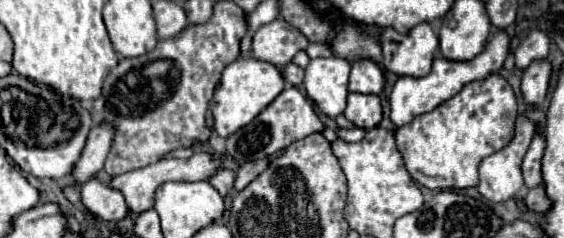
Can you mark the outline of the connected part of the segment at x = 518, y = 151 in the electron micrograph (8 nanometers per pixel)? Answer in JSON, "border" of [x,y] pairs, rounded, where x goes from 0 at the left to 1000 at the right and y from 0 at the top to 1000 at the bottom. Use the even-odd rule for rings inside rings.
{"border":[[[920,487],[906,605],[853,681],[846,798],[856,832],[871,849],[899,849],[927,790],[924,681],[945,563],[945,521],[931,487]]]}

